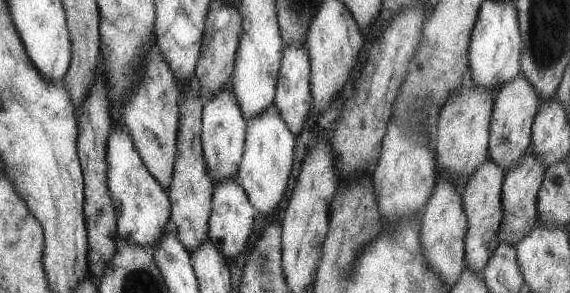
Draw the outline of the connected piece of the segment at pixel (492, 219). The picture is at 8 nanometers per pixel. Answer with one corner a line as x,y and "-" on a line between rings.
488,158
471,175
462,192
462,205
464,206
465,216
468,220
464,257
468,269
472,270
479,277
483,276
485,265
489,262
494,250
499,245
498,230
500,229
504,215
502,184
505,175
504,168
501,168
501,165

